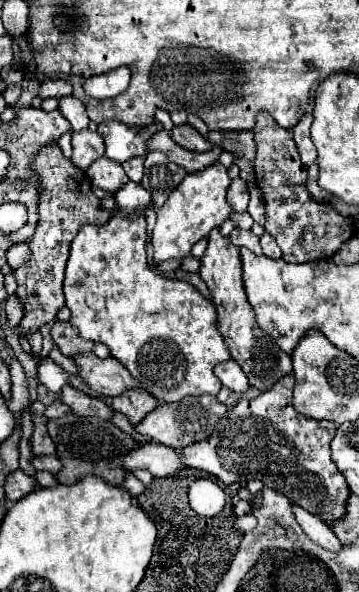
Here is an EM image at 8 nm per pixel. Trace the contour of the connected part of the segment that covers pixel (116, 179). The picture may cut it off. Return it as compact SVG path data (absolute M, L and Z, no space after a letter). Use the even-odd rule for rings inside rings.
M100 157L98 161L94 161L86 173L88 173L92 185L96 185L108 193L116 193L118 189L122 189L122 185L128 183L128 177L126 177L122 165L110 161L108 157Z

